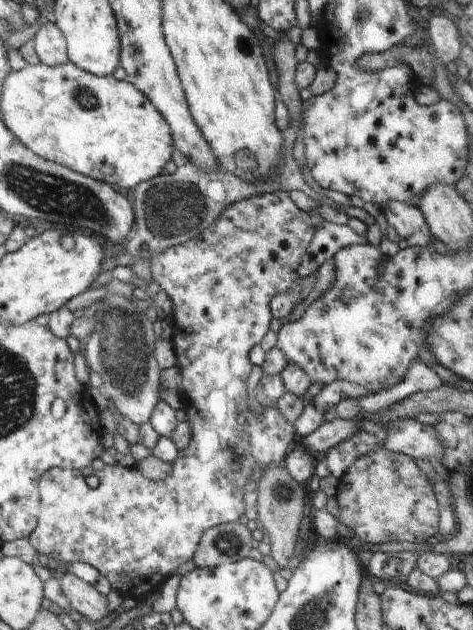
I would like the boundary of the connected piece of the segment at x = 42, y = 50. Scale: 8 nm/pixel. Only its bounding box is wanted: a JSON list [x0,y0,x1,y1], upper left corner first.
[31,22,69,67]

